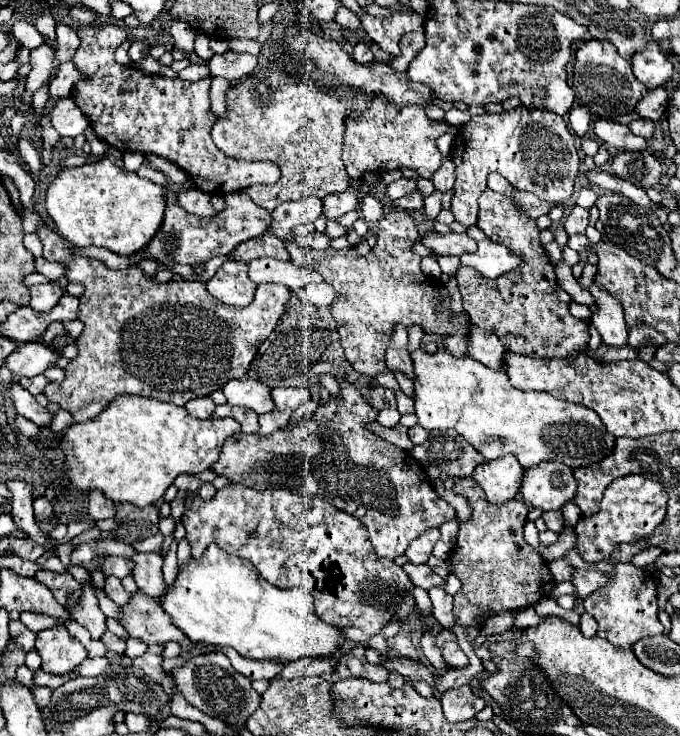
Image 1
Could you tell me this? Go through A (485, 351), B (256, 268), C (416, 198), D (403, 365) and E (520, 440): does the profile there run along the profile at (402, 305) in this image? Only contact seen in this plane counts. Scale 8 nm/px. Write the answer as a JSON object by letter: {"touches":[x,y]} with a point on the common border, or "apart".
{"A":{"touches":[467,339]},"B":{"touches":[309,273]},"C":{"touches":[401,209]},"D":{"touches":[390,342]},"E":{"touches":[453,354]}}

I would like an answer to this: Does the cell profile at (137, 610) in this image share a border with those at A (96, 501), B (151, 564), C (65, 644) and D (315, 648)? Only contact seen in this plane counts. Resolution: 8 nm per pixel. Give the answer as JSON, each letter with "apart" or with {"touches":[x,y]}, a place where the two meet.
{"A":"apart","B":{"touches":[149,595]},"C":"apart","D":{"touches":[173,623]}}

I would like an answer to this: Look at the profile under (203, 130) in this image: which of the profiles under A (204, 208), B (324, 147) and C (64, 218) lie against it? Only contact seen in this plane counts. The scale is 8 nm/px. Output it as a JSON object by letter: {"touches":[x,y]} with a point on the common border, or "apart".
{"A":{"touches":[202,190]},"B":{"touches":[246,160]},"C":{"touches":[117,149]}}

